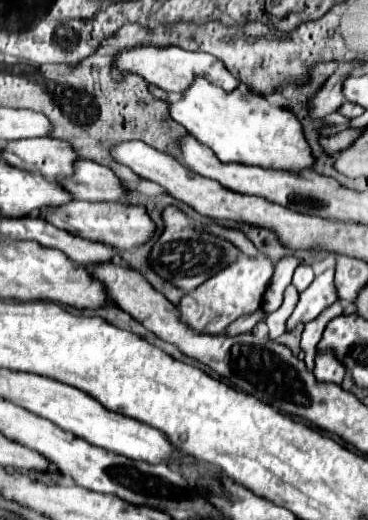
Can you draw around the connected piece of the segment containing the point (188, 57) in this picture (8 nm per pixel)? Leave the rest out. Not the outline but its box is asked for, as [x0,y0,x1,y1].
[112,46,240,92]

